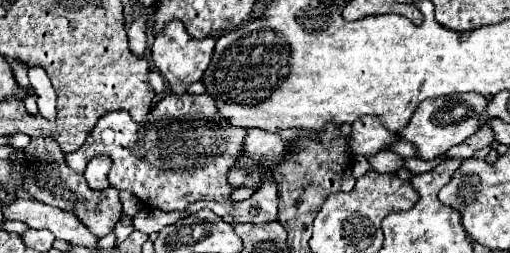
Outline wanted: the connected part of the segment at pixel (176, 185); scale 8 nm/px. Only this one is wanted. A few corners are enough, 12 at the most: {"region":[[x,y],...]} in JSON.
{"region":[[209,95],[103,115],[67,165],[161,211],[233,203],[245,129]]}

